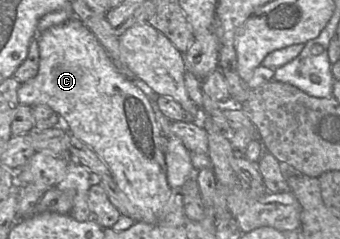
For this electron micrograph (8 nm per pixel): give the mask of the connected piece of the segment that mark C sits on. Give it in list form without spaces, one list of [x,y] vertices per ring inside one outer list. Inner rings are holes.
[[[73,16],[62,25],[53,26],[38,38],[39,70],[31,80],[20,84],[19,104],[46,105],[61,118],[66,130],[93,149],[108,166],[119,189],[136,209],[135,221],[158,223],[172,196],[179,190],[170,187],[167,180],[166,147],[168,136],[159,125],[145,89],[126,77],[112,62],[91,30]]]

